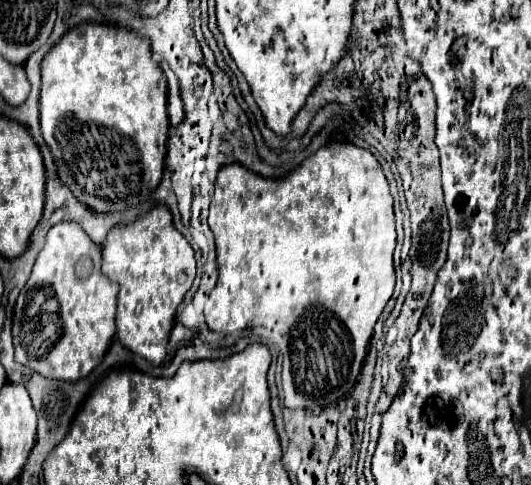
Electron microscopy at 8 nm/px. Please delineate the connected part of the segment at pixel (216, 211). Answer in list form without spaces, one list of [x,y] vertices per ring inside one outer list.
[[[339,132],[331,138],[329,144],[321,146],[313,156],[301,162],[293,171],[285,174],[283,178],[263,178],[251,170],[247,170],[243,164],[233,162],[219,168],[217,180],[215,180],[215,192],[211,196],[211,208],[209,208],[209,228],[215,234],[217,244],[217,268],[219,268],[219,280],[215,290],[211,290],[207,304],[205,304],[205,322],[207,326],[217,334],[231,334],[241,328],[255,328],[263,326],[271,334],[277,334],[277,348],[283,356],[283,370],[281,370],[281,386],[283,386],[283,400],[287,408],[325,408],[329,404],[335,404],[337,400],[345,398],[351,388],[355,386],[355,380],[361,372],[367,344],[373,334],[373,326],[377,318],[381,316],[385,304],[389,302],[393,288],[395,288],[395,272],[393,272],[393,250],[395,250],[395,218],[393,218],[393,198],[389,194],[387,178],[381,170],[381,164],[377,158],[363,148],[357,148],[345,138],[345,132]]]

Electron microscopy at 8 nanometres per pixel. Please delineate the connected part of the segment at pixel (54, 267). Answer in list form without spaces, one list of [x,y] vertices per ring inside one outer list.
[[[59,222],[47,232],[33,272],[21,290],[13,314],[15,360],[47,378],[75,382],[85,378],[105,356],[115,336],[115,308],[119,286],[111,284],[101,272],[101,248],[89,240],[75,222]]]

